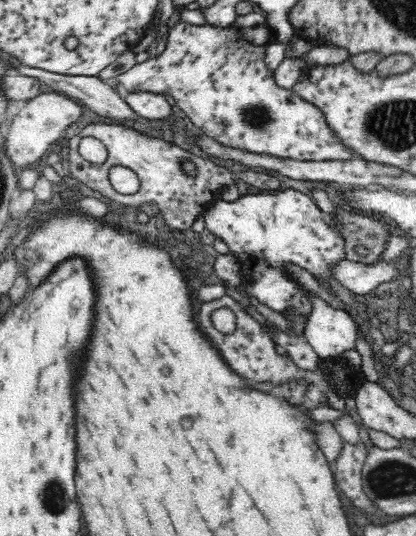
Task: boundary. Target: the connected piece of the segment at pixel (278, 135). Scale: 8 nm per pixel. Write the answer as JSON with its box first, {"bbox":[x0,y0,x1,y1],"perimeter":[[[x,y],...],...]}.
{"bbox":[108,22,354,160],"perimeter":[[[176,22],[169,32],[167,41],[164,43],[163,48],[160,49],[158,56],[151,59],[147,59],[142,63],[136,63],[126,72],[116,75],[108,83],[114,87],[114,89],[124,94],[134,94],[134,92],[151,92],[152,94],[158,94],[162,96],[168,96],[168,98],[174,98],[175,104],[186,113],[186,116],[190,119],[196,128],[202,130],[203,134],[213,138],[214,140],[230,147],[240,148],[242,150],[258,153],[268,153],[270,155],[282,157],[283,159],[294,160],[328,160],[328,159],[352,159],[354,154],[349,150],[346,150],[342,143],[333,135],[333,132],[328,128],[328,125],[324,122],[322,113],[309,102],[298,98],[295,92],[291,89],[280,88],[272,78],[272,71],[266,68],[263,61],[263,54],[265,48],[271,42],[271,34],[269,28],[263,23],[260,26],[254,28],[239,27],[233,25],[227,29],[218,29],[215,27],[209,27],[204,24],[198,26],[194,24],[186,24],[185,22]]]}

